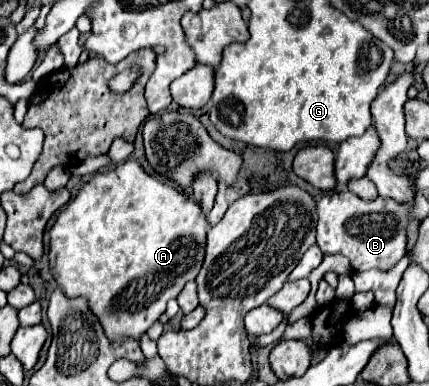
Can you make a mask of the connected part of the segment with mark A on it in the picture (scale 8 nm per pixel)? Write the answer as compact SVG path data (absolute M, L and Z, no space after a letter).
M125 160L123 164L117 164L115 168L111 168L109 172L101 172L95 178L91 178L79 192L77 196L59 212L55 224L49 230L49 268L53 268L53 278L57 282L57 286L63 290L63 294L67 298L85 298L89 304L89 310L97 316L97 320L103 326L105 336L109 338L109 342L117 342L121 338L133 338L133 340L141 340L141 336L153 326L153 322L159 320L159 316L165 312L167 300L175 298L181 288L185 286L185 282L195 280L201 264L203 264L203 256L205 256L205 232L207 232L207 220L205 216L201 216L201 208L195 200L191 200L185 192L149 176L137 160Z

